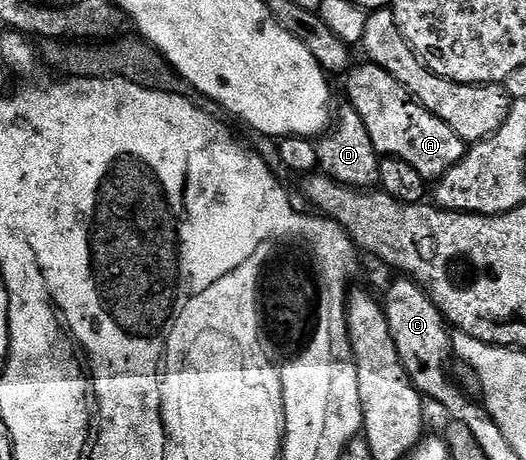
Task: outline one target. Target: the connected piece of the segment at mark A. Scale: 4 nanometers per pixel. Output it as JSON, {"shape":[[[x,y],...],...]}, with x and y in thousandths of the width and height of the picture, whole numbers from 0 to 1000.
{"shape":[[[702,135],[667,146],[658,174],[658,209],[663,233],[673,235],[692,257],[692,276],[700,280],[700,300],[707,300],[707,317],[715,317],[721,341],[751,339],[776,361],[783,361],[812,396],[831,396],[840,389],[867,352],[884,343],[890,315],[884,304],[852,274],[852,265],[837,265],[829,248],[806,239],[806,230],[791,224],[738,161],[738,152],[722,152],[722,143]]]}

